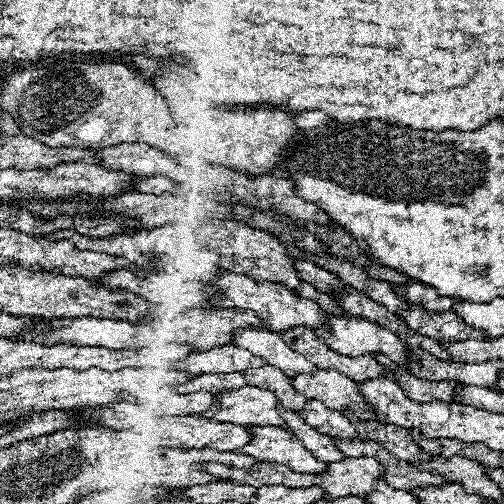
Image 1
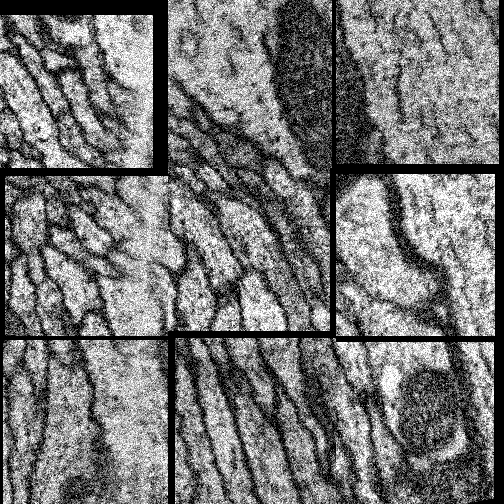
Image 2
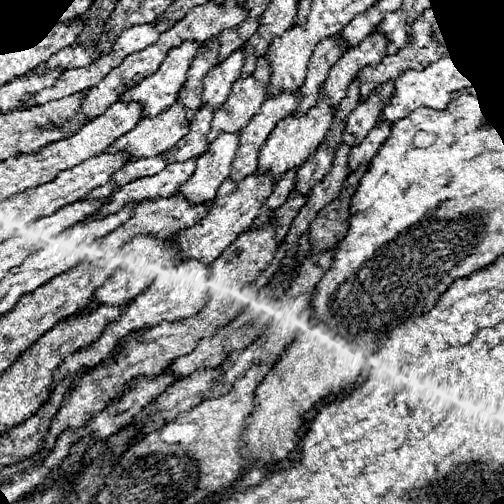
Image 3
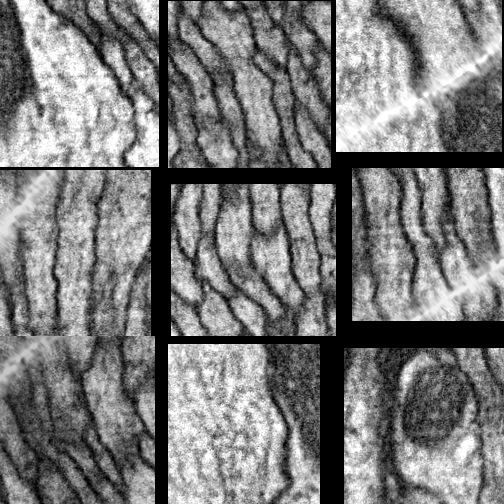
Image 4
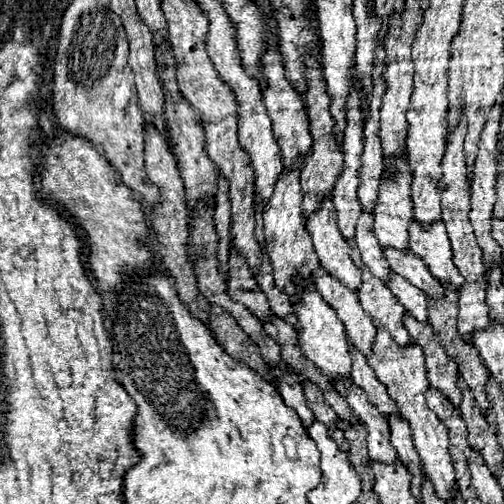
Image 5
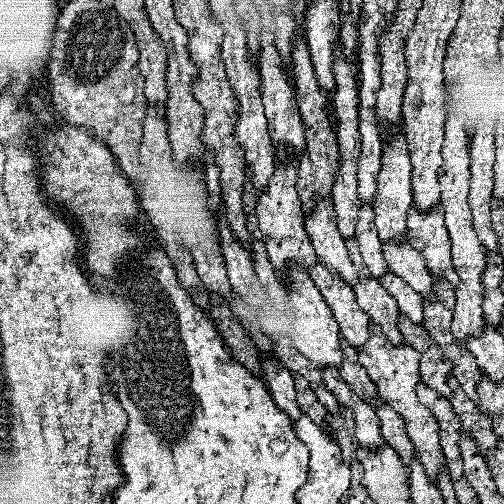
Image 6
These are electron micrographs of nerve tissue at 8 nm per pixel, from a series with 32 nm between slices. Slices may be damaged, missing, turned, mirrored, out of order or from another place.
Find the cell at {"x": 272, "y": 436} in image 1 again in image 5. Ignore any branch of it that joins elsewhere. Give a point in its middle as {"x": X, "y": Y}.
{"x": 431, "y": 245}

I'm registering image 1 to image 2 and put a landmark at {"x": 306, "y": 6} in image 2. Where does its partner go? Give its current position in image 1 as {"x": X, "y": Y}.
{"x": 472, "y": 159}

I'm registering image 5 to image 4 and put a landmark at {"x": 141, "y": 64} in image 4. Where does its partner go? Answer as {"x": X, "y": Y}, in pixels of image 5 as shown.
{"x": 323, "y": 409}

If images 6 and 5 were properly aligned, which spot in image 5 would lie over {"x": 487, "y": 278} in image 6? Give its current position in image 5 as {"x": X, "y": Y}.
{"x": 489, "y": 275}

